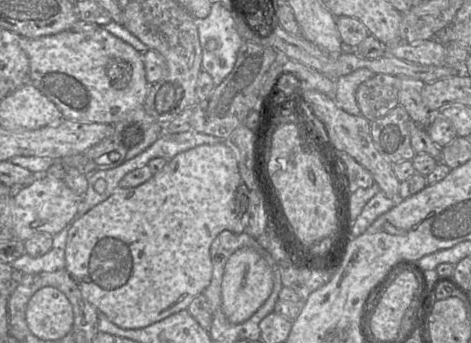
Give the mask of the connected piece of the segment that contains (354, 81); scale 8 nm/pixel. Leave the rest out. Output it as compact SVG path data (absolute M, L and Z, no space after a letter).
M360 68L334 80L334 91L329 94L338 107L352 115L360 115L356 93L359 86L372 78L375 73L367 68Z

